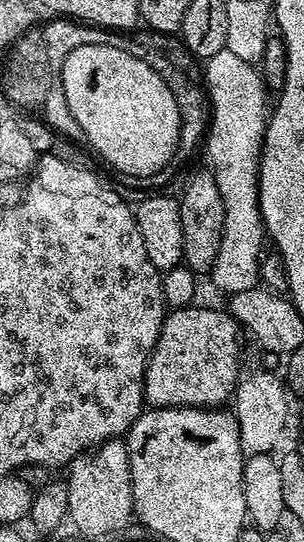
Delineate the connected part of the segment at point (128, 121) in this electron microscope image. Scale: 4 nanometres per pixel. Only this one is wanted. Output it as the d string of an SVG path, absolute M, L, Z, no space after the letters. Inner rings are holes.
M84 43L75 48L70 55L65 56L65 64L61 66L61 87L66 91L67 103L84 131L84 138L114 167L125 175L153 175L161 171L169 162L174 162L177 153L177 143L181 139L181 105L173 88L167 85L164 74L156 71L140 54L126 51L120 45L107 43Z

